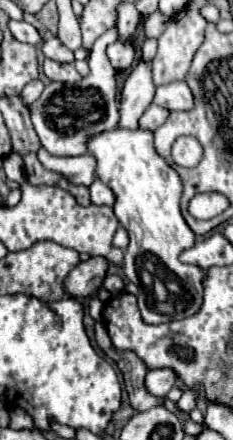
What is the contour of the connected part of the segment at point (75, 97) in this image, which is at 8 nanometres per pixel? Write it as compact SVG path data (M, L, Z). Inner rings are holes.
M107 30L91 48L91 64L95 64L95 74L87 74L79 84L61 84L61 82L49 82L37 102L29 106L31 120L35 126L35 132L43 144L45 150L57 156L79 156L85 154L89 138L93 134L101 134L105 130L113 130L119 122L119 108L115 102L117 86L115 86L115 70L109 64L109 58L105 54L105 46L117 40L117 30ZM93 86L95 86L95 102L93 102Z

